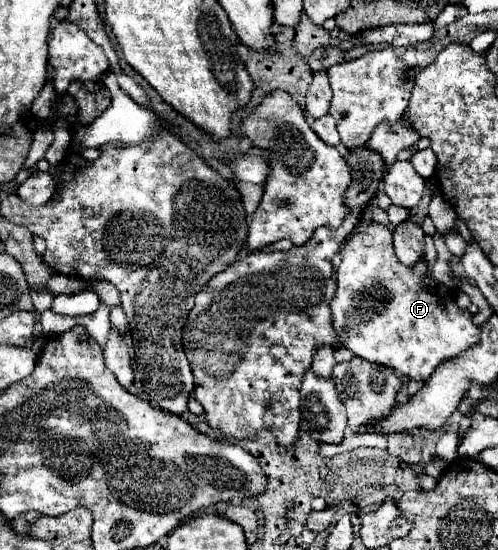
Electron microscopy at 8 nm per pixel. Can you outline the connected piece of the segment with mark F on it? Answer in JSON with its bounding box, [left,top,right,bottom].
[330,222,480,382]

